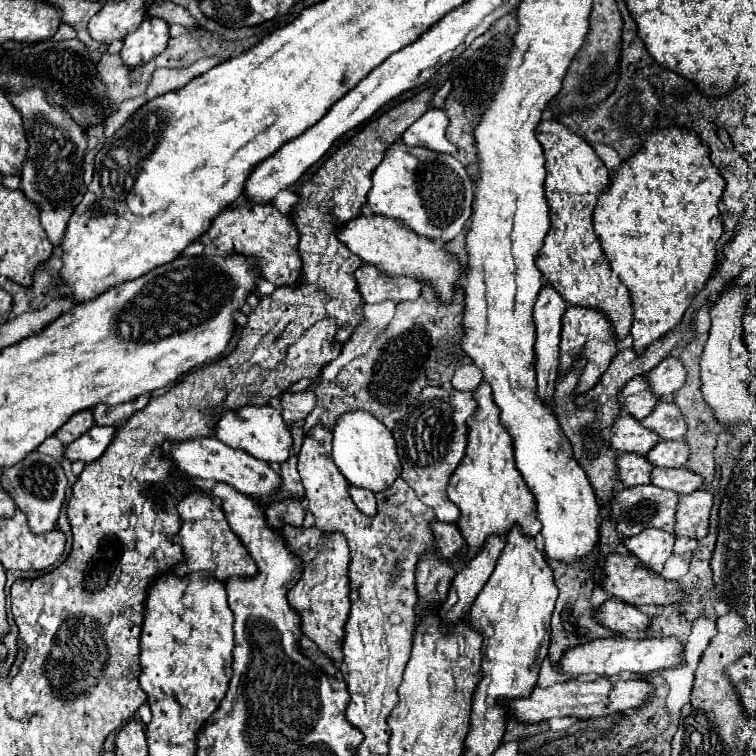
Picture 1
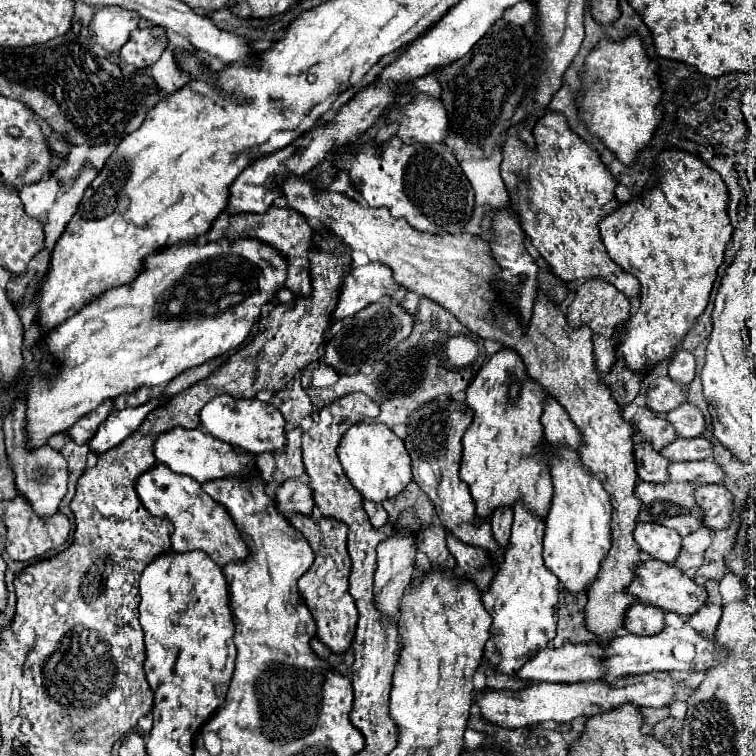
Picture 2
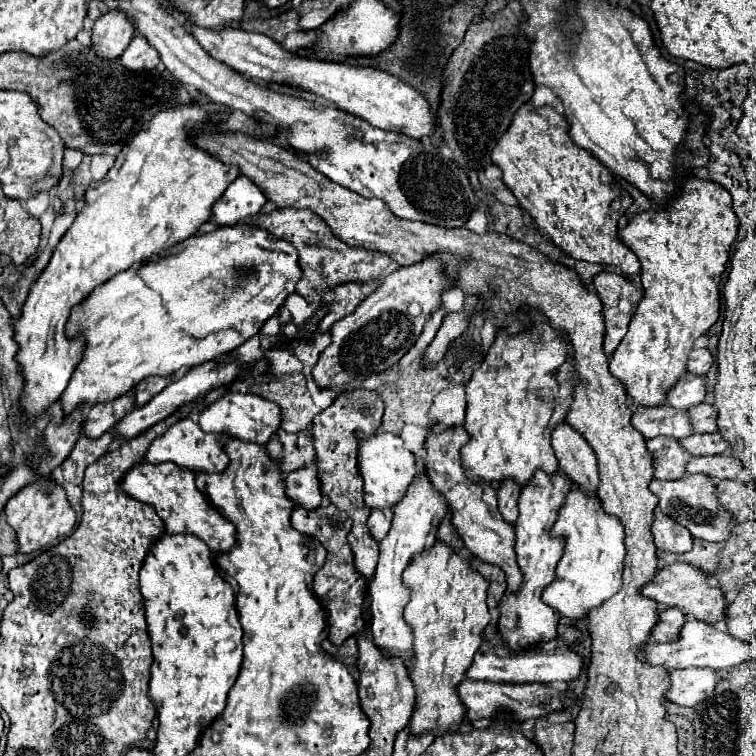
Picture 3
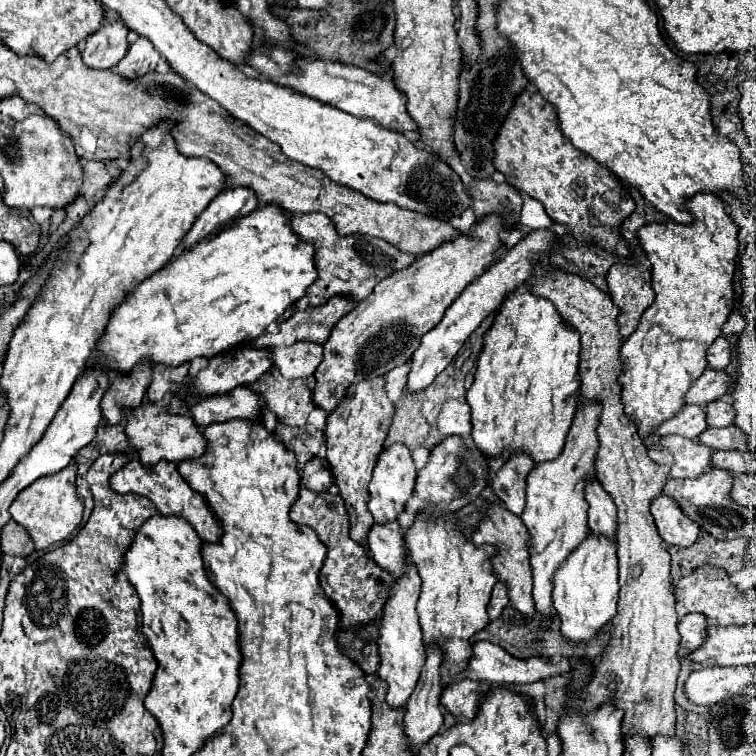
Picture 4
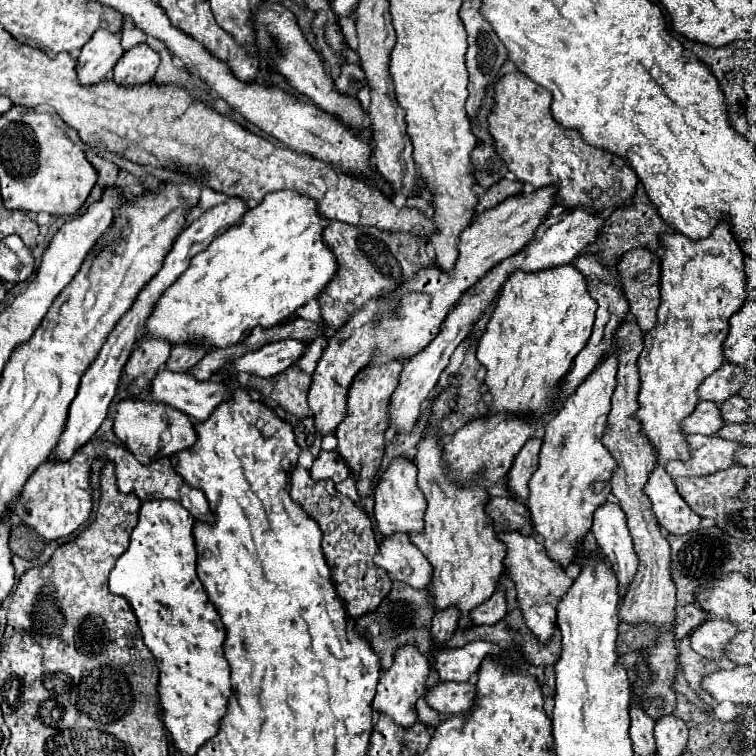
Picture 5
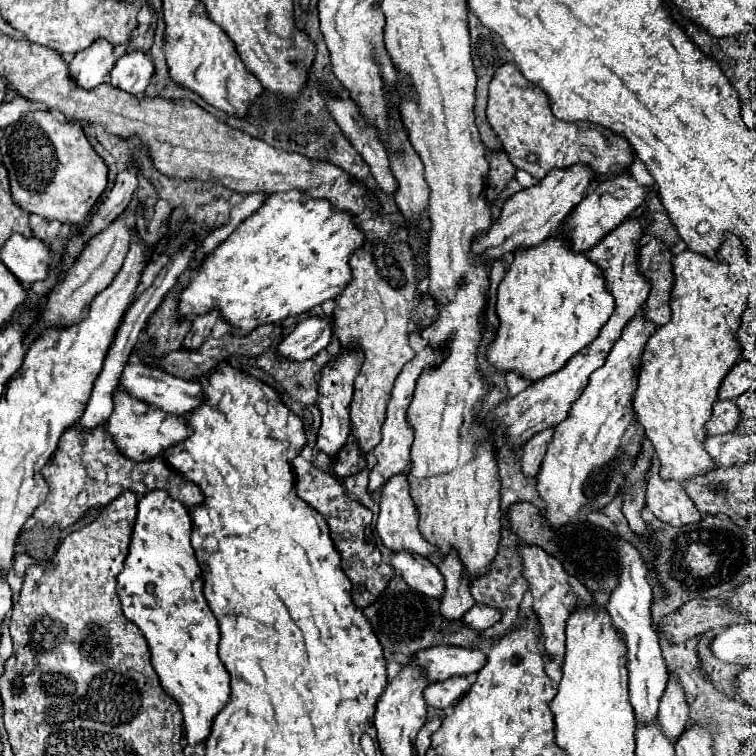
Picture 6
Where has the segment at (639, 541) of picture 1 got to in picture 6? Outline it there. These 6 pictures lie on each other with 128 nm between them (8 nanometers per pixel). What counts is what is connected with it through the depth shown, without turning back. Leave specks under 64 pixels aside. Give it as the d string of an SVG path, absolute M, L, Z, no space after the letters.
M652 460L650 470L646 472L646 506L654 516L672 526L692 524L700 520L700 512L694 500L686 494L684 486L678 482L666 482L658 476L660 462Z

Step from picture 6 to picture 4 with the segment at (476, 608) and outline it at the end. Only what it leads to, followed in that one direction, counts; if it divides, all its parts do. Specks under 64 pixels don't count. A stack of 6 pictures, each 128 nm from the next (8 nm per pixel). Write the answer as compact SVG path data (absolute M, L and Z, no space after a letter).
M496 498L496 504L500 504L500 508L492 508L492 512L488 512L488 516L482 520L480 528L472 536L472 542L476 546L494 544L500 550L498 556L494 556L494 572L496 572L498 580L502 580L502 582L498 582L492 590L492 600L488 604L488 616L490 616L490 620L496 620L502 614L502 610L506 608L508 596L510 596L512 606L520 614L536 616L538 610L536 610L534 598L532 598L532 566L530 566L530 546L528 546L530 534L528 534L528 528L524 526L524 522L516 514L508 512L498 498Z

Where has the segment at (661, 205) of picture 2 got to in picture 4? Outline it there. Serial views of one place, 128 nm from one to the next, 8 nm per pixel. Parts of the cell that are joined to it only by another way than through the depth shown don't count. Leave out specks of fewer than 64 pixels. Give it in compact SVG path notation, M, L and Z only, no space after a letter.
M692 196L692 200L688 200L688 210L696 216L692 224L646 224L646 228L642 226L642 230L638 230L640 244L652 264L652 288L656 292L656 302L644 312L640 326L630 338L626 338L622 346L624 374L620 376L620 384L624 388L622 400L626 412L636 418L638 432L648 446L654 446L660 440L654 430L684 408L684 396L688 388L708 368L706 350L722 334L722 326L728 322L728 316L734 308L732 280L736 272L738 226L724 212L724 204L718 196Z

